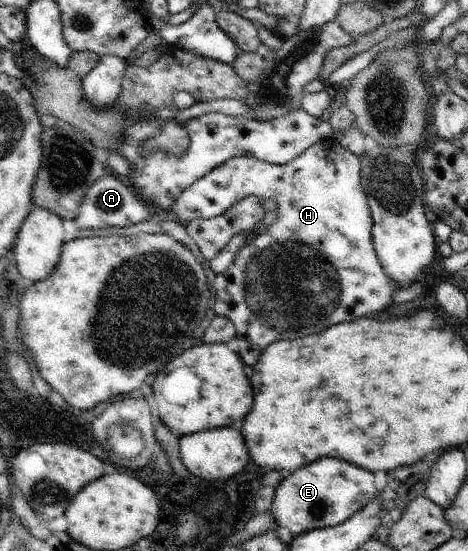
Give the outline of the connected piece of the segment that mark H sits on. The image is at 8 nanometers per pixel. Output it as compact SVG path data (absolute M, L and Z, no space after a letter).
M334 138L324 139L320 143L314 143L312 147L308 147L302 155L298 155L297 159L294 159L290 164L286 165L276 165L270 164L266 161L260 161L254 159L254 157L234 157L225 163L222 163L219 167L216 167L213 171L210 171L208 175L204 175L202 179L198 179L196 183L192 183L182 195L178 195L178 199L174 199L171 203L172 212L178 215L178 218L182 222L190 223L194 219L209 219L216 216L222 215L230 207L233 207L242 199L246 197L260 197L260 199L272 199L277 203L278 209L278 220L268 227L264 234L258 234L248 245L241 248L241 251L236 255L232 265L228 267L228 270L224 273L217 275L214 279L214 289L216 290L216 301L214 301L214 311L217 315L222 317L227 317L230 319L234 326L236 327L236 337L233 341L230 341L227 345L234 351L238 353L244 364L247 366L254 367L260 359L260 355L266 349L276 341L279 340L296 340L304 339L308 335L314 335L314 333L320 333L336 323L344 323L344 321L354 321L354 319L360 319L360 317L366 317L370 313L378 313L378 311L384 311L392 305L392 293L396 291L397 284L390 279L388 275L382 269L380 261L376 251L374 250L374 245L372 244L372 213L370 212L370 207L368 205L368 199L362 185L360 183L360 167L361 161L348 149L341 147L340 143Z

